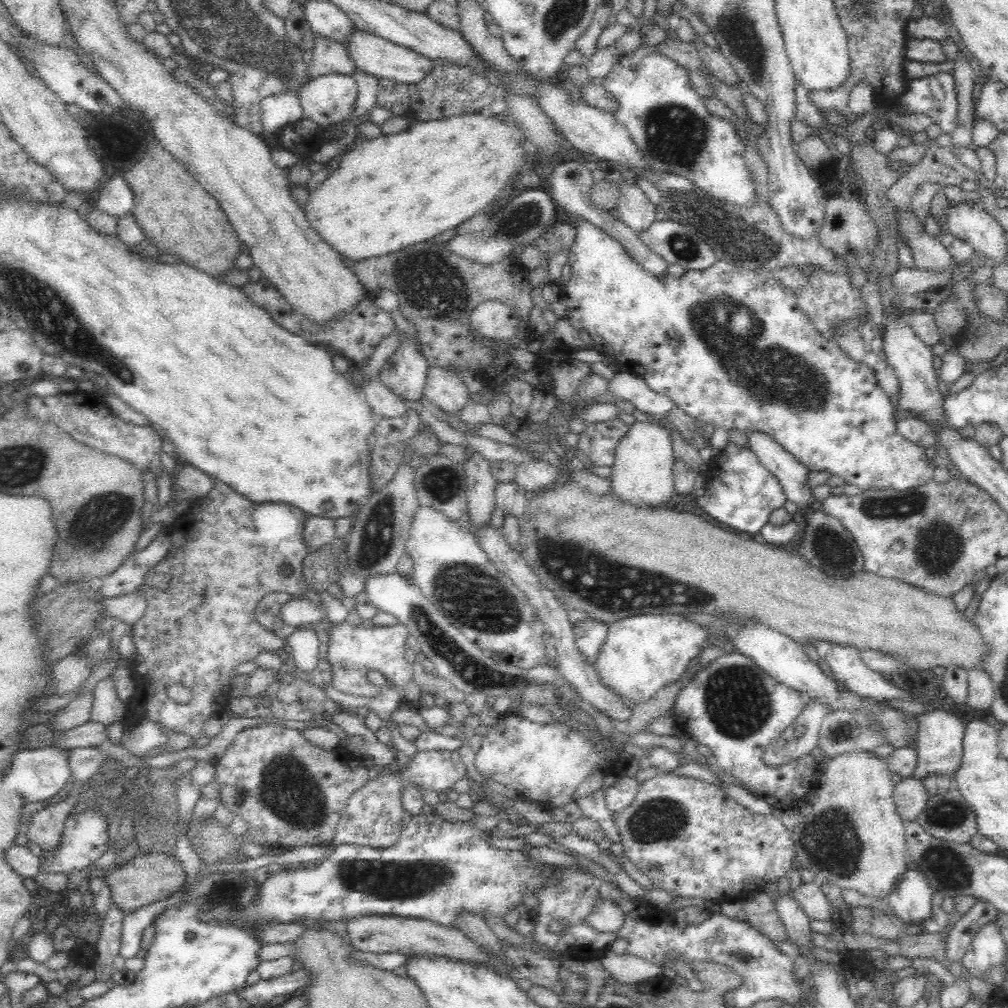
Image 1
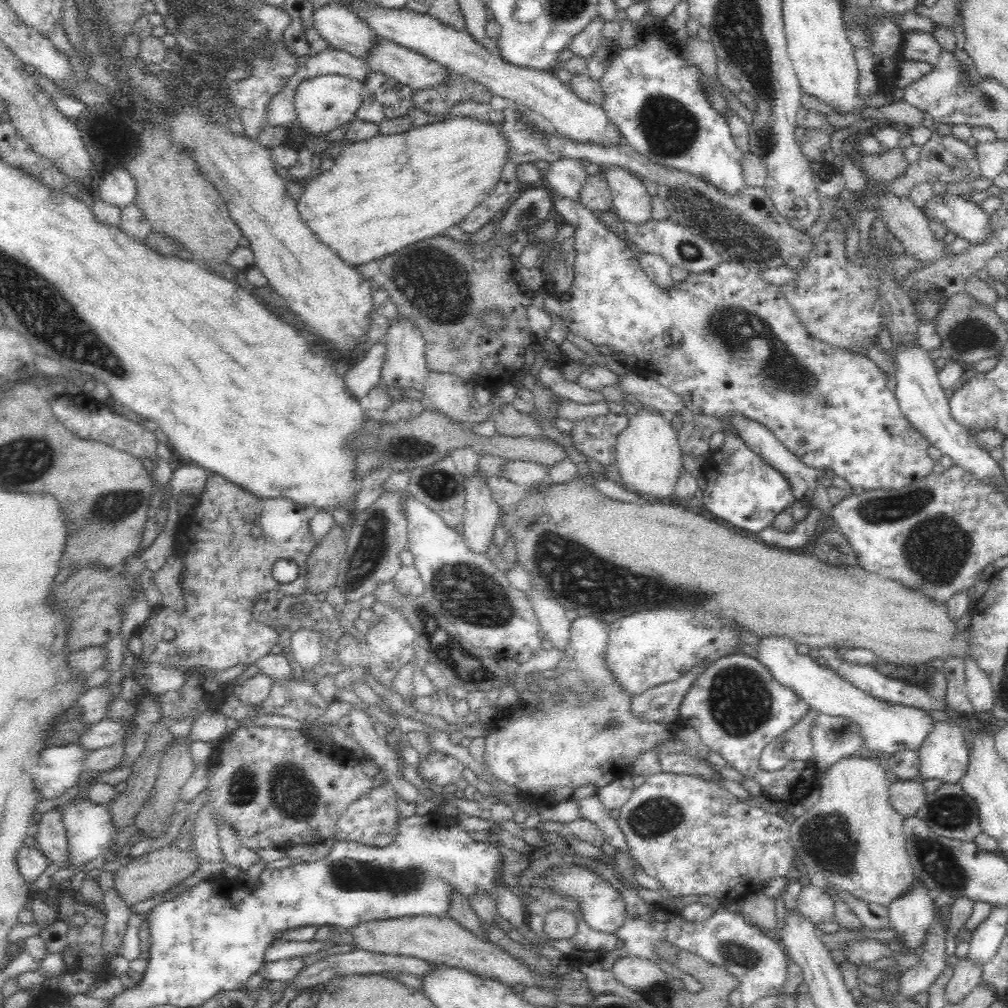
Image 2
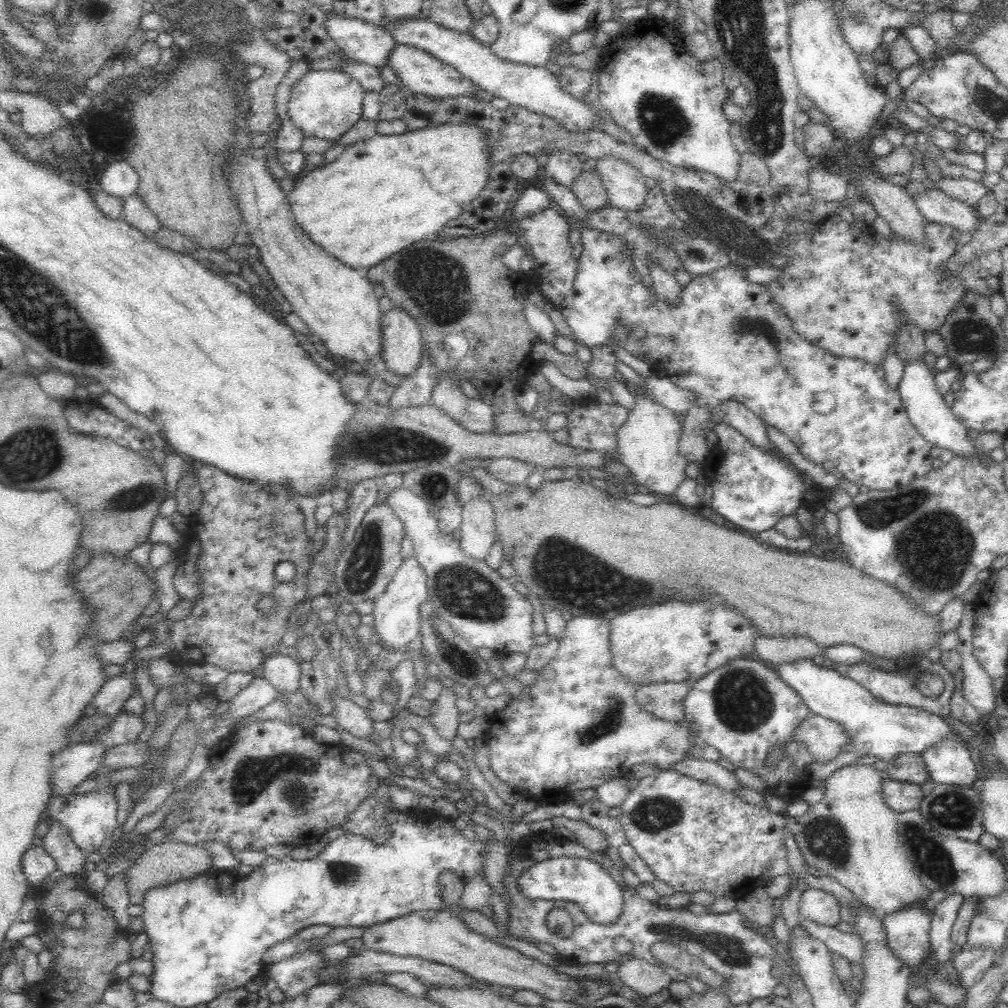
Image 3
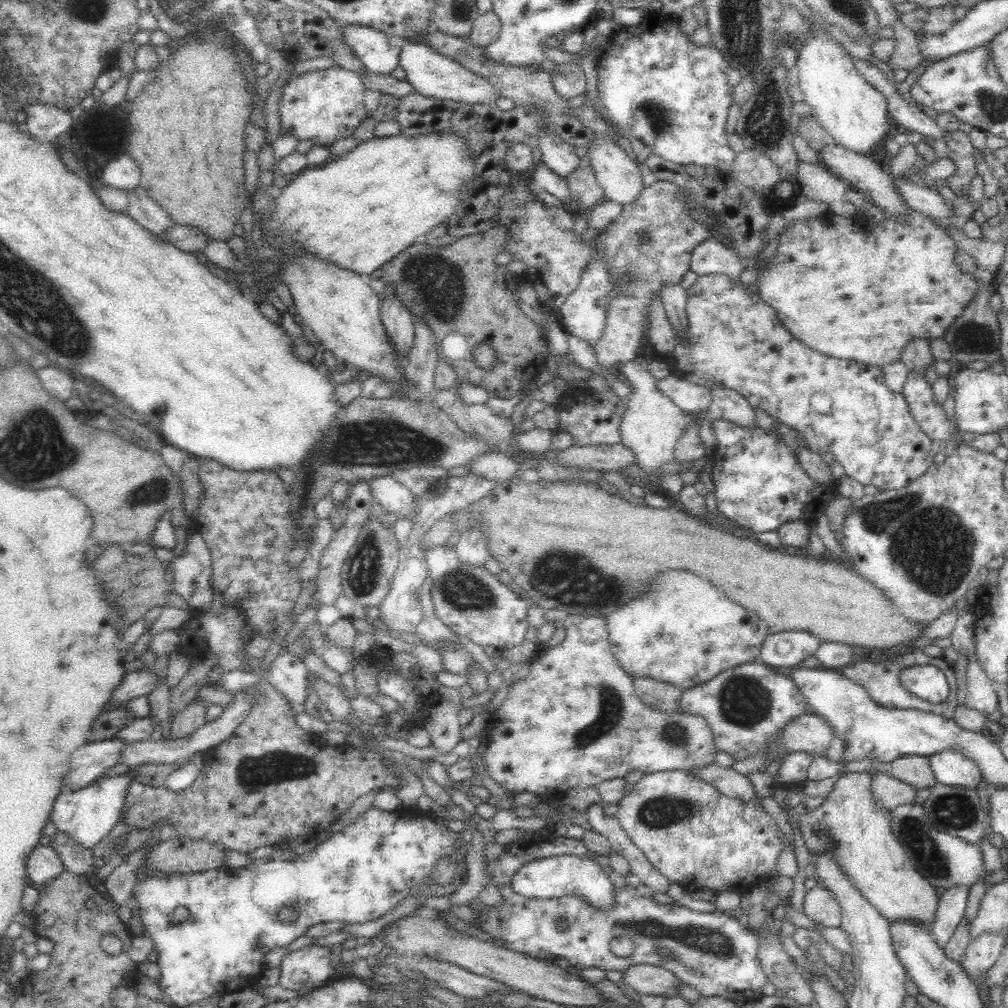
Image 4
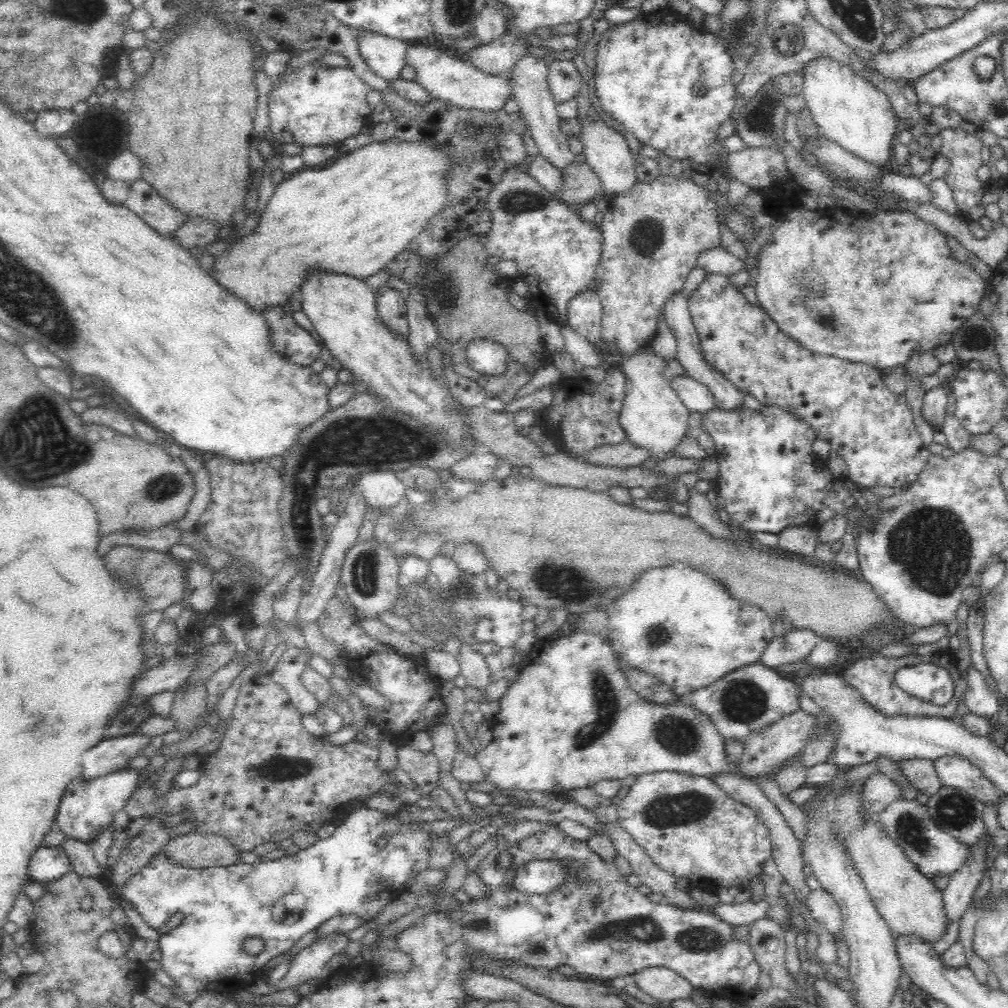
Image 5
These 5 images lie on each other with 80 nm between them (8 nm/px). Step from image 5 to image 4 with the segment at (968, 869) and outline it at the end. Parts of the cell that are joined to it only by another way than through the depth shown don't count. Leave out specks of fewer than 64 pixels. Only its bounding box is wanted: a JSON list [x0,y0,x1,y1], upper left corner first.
[930,886,969,950]

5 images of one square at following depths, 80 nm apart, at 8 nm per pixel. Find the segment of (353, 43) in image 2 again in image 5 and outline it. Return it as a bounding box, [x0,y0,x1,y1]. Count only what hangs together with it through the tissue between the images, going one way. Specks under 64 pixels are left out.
[355,30,408,81]

